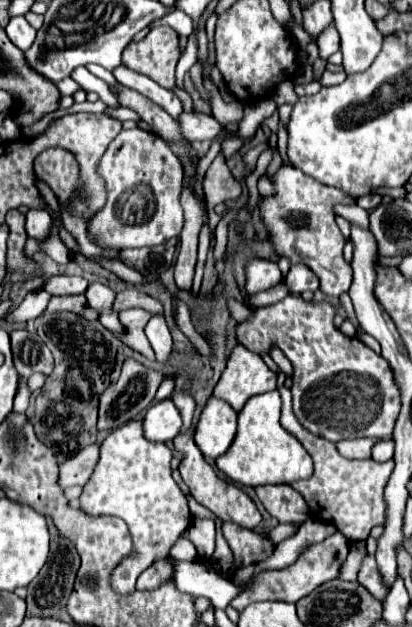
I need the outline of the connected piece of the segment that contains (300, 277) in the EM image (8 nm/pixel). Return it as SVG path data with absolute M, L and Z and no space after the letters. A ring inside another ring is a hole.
M293 264L289 274L287 274L287 278L285 278L285 282L287 282L287 286L291 288L293 294L301 294L305 290L313 290L315 292L319 288L317 276L305 264Z

